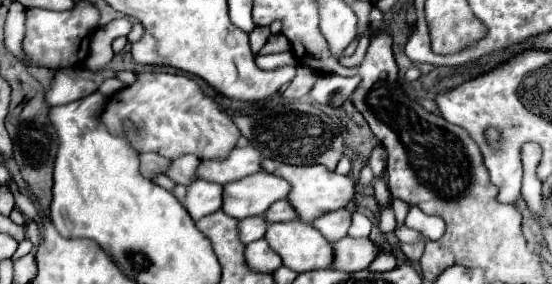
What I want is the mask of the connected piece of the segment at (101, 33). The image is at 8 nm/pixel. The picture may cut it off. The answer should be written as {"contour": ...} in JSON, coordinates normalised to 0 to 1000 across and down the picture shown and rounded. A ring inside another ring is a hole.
{"contour":[[[207,67],[192,95],[181,95],[163,151],[156,243],[167,257],[181,257],[203,215],[203,144],[217,123],[232,123],[236,109],[239,109],[239,74],[232,67]]]}

